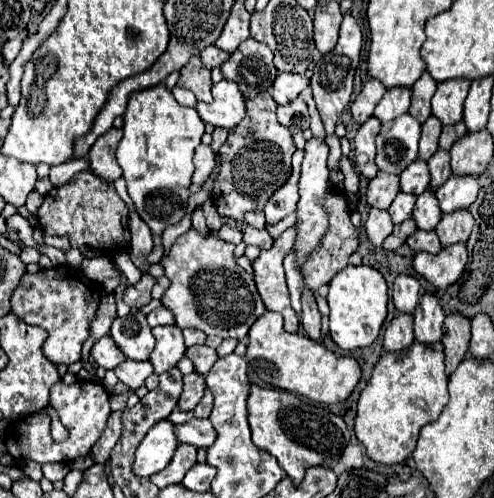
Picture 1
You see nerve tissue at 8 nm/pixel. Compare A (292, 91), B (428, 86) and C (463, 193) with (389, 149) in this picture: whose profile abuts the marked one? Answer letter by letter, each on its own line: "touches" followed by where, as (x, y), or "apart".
A: apart
B: touches (415, 118)
C: apart

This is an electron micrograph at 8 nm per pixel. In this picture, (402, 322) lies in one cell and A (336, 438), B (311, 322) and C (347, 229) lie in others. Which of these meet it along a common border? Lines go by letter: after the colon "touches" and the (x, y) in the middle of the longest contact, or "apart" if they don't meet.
A: apart
B: apart
C: apart

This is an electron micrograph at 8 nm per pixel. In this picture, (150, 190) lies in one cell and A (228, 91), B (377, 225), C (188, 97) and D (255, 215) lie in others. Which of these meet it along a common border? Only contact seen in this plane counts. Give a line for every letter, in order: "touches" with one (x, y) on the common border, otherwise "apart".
A: touches (199, 115)
B: apart
C: touches (179, 101)
D: apart

